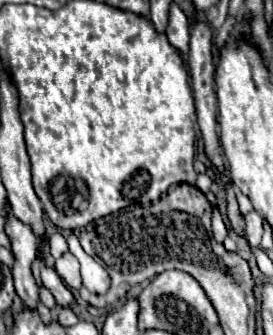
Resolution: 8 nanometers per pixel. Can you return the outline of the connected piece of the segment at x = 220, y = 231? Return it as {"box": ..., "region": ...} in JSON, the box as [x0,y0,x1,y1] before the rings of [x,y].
{"box":[212,210,228,244],"region":[[[218,210],[212,212],[212,234],[214,234],[216,242],[220,242],[220,244],[228,236],[228,228],[226,228],[226,224],[224,224],[224,220],[222,220],[222,216],[220,216]]]}

